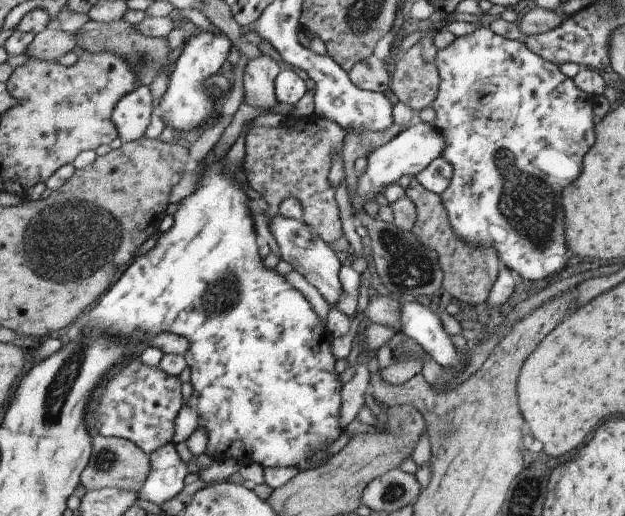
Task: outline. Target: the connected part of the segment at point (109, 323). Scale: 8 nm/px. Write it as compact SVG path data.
M222 155L214 161L206 161L206 156L204 156L198 162L201 173L196 179L194 190L176 202L176 211L170 216L172 225L165 232L160 233L155 244L145 254L136 256L114 285L111 285L104 294L100 295L96 307L86 313L86 317L81 319L81 326L78 329L77 325L75 326L75 331L104 330L106 335L114 334L117 338L122 338L123 342L128 338L129 340L136 340L138 343L140 338L149 338L158 332L170 332L186 338L188 343L186 364L190 369L189 383L192 387L192 393L186 399L186 404L180 406L174 418L171 442L176 444L180 441L186 441L190 433L196 431L196 429L202 429L206 433L207 439L204 453L211 454L212 459L233 459L238 466L255 463L263 468L276 466L298 468L301 462L319 452L327 444L331 444L343 431L339 422L341 406L341 395L339 393L343 384L338 380L338 374L334 367L334 362L337 359L334 358L329 348L333 337L329 335L326 327L312 312L310 305L304 300L302 294L288 284L284 276L263 264L263 259L258 254L261 241L254 230L249 207L250 199L242 188L242 182L224 171L224 157L225 155Z

